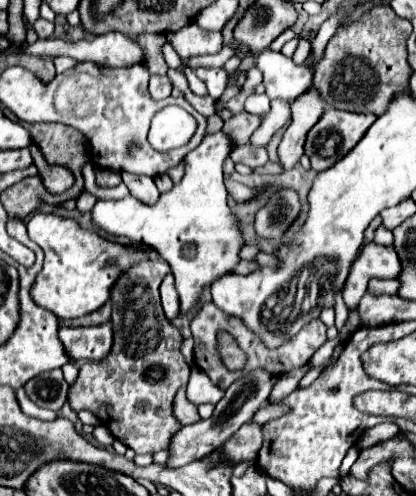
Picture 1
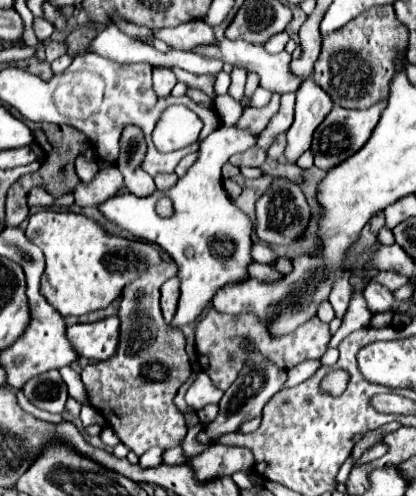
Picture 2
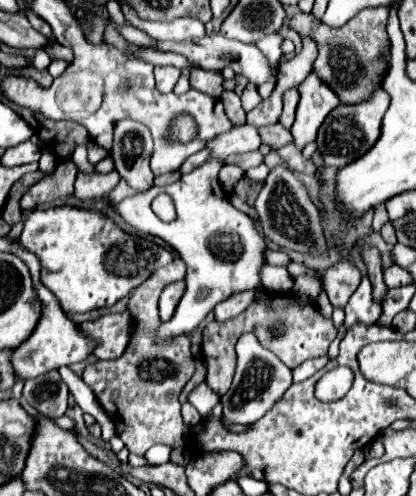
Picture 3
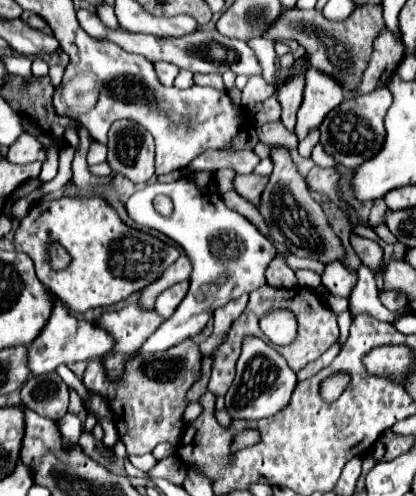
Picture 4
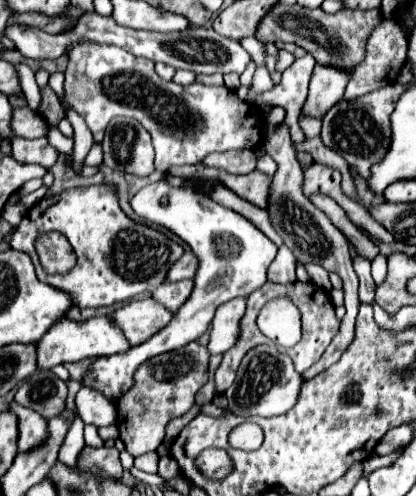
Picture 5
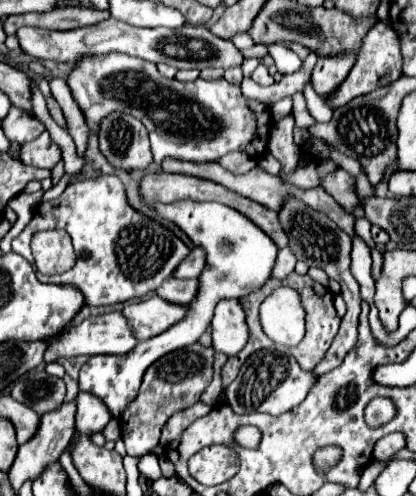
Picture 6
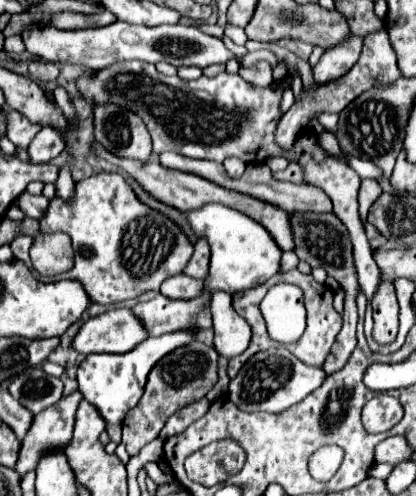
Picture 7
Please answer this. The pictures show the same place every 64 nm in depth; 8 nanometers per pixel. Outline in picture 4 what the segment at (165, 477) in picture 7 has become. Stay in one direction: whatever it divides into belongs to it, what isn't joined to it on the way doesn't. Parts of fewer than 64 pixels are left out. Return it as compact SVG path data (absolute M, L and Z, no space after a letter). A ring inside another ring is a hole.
M144 454L144 456L132 456L130 462L140 468L140 470L150 470L152 466L156 466L156 458L152 454Z

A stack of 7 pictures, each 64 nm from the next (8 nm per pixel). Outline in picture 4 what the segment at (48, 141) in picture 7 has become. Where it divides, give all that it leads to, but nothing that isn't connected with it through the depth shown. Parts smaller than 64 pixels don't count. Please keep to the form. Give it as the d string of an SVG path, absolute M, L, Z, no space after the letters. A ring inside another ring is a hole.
M24 134L16 140L16 144L10 146L6 158L12 160L14 164L30 164L30 162L36 162L36 160L44 162L46 160L46 148L34 136Z

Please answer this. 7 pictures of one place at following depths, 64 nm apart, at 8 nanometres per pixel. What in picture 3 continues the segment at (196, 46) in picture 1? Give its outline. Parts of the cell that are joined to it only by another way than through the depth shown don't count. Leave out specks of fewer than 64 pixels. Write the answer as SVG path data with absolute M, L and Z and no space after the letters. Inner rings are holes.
M120 2L120 8L124 12L126 24L146 32L154 40L182 42L182 40L190 40L190 38L202 38L206 34L204 24L200 20L192 20L190 16L184 16L180 20L170 20L170 22L160 22L160 20L148 22L148 20L140 20L136 16L136 10L128 2Z

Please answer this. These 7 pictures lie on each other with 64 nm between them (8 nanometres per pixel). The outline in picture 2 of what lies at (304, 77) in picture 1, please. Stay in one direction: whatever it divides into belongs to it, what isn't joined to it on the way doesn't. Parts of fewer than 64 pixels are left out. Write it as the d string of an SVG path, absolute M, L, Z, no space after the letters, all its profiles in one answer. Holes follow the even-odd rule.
M218 40L216 44L208 46L208 48L194 48L192 52L196 54L202 54L202 56L208 56L208 58L218 58L222 60L224 64L232 64L234 68L244 68L246 72L254 72L258 74L260 78L260 86L262 88L270 88L272 92L280 92L280 94L286 94L286 92L296 92L298 86L302 84L302 78L294 76L290 72L290 60L292 56L288 52L280 52L280 54L268 54L264 48L260 46L254 46L254 44L248 44L248 42L240 42L240 40Z

